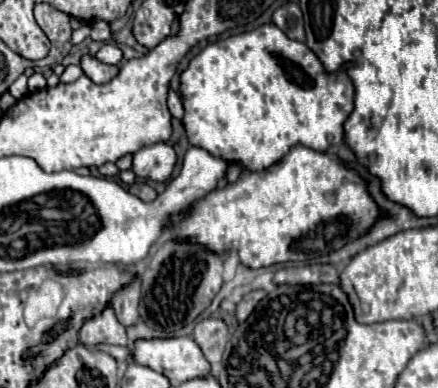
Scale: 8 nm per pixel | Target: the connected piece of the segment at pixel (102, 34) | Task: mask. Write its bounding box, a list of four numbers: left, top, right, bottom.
[90,20,110,42]

